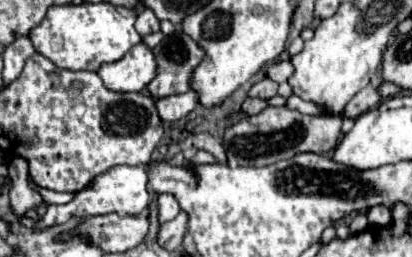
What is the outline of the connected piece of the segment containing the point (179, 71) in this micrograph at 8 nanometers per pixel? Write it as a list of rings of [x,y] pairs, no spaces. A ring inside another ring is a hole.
[[[175,30],[171,36],[165,36],[153,52],[159,68],[157,76],[147,86],[151,96],[159,100],[163,96],[187,92],[191,88],[195,68],[205,58],[203,48],[199,48],[199,44],[195,44],[185,32]]]

